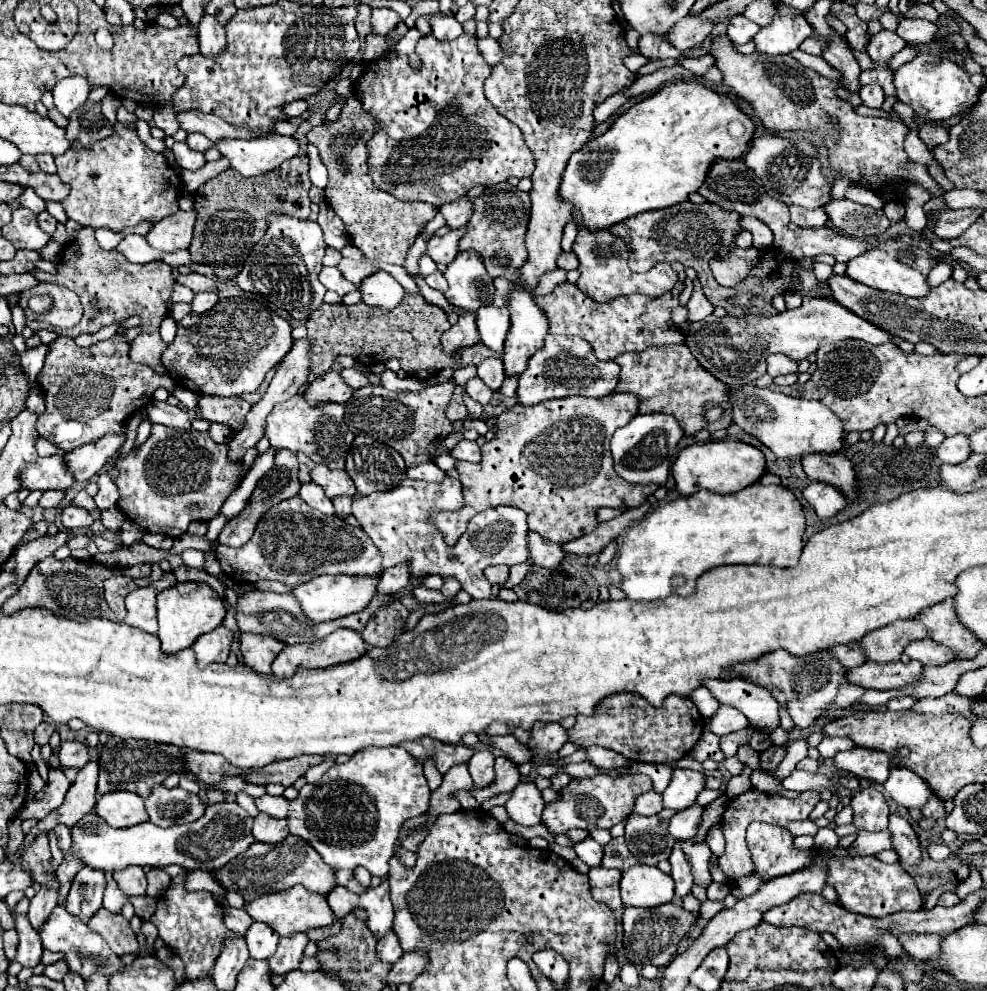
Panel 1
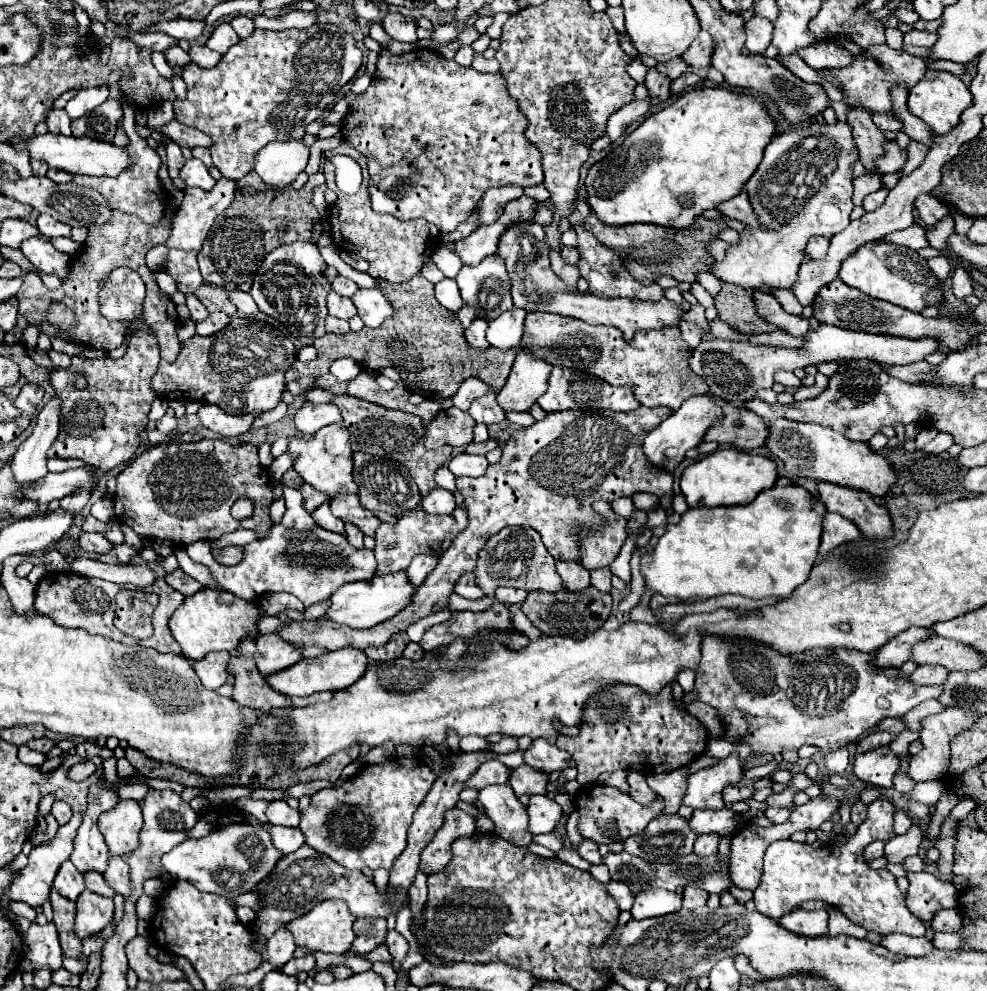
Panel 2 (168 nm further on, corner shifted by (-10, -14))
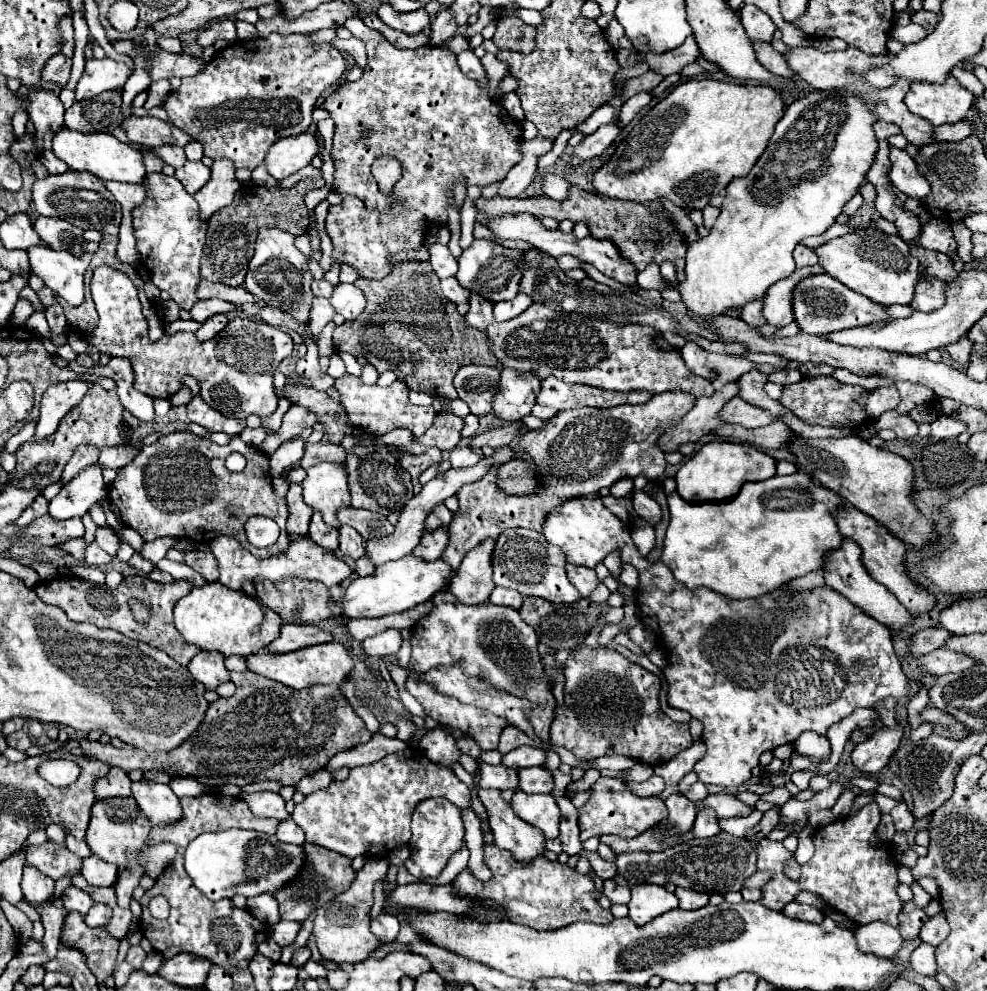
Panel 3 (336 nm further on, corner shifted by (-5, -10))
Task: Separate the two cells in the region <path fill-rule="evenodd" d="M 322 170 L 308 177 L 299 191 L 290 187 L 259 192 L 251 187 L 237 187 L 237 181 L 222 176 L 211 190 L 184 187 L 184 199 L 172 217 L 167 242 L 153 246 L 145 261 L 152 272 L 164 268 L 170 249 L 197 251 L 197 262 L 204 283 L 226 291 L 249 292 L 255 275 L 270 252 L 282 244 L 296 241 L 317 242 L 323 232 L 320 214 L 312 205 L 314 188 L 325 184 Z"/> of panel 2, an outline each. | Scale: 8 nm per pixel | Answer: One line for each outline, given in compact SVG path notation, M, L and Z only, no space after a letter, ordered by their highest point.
M322 170L310 175L299 191L284 187L259 192L251 187L237 187L232 205L214 220L200 251L197 251L204 283L226 291L249 292L264 258L275 248L296 241L317 242L323 227L321 216L312 205L312 194L316 186L325 184L324 177Z
M224 176L219 178L215 186L208 191L201 191L201 188L198 187L184 187L184 199L179 207L176 208L175 214L173 214L173 224L168 241L158 246L153 246L152 249L146 253L145 261L148 269L152 272L161 271L164 268L166 257L170 249L200 251L200 247L214 220L216 220L219 214L222 214L232 205L236 189L237 181L229 180Z

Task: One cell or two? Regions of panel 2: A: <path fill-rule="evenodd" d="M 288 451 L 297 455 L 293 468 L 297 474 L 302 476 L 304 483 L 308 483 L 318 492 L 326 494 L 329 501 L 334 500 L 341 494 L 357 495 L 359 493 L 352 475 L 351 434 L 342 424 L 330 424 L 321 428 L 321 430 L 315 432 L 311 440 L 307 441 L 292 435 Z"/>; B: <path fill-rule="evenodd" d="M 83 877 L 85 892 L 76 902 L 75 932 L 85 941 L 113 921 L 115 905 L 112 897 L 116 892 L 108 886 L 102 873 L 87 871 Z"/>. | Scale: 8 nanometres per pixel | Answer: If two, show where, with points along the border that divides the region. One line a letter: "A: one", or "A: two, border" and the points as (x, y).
A: one
B: two, border (85, 889), (98, 894), (111, 898)

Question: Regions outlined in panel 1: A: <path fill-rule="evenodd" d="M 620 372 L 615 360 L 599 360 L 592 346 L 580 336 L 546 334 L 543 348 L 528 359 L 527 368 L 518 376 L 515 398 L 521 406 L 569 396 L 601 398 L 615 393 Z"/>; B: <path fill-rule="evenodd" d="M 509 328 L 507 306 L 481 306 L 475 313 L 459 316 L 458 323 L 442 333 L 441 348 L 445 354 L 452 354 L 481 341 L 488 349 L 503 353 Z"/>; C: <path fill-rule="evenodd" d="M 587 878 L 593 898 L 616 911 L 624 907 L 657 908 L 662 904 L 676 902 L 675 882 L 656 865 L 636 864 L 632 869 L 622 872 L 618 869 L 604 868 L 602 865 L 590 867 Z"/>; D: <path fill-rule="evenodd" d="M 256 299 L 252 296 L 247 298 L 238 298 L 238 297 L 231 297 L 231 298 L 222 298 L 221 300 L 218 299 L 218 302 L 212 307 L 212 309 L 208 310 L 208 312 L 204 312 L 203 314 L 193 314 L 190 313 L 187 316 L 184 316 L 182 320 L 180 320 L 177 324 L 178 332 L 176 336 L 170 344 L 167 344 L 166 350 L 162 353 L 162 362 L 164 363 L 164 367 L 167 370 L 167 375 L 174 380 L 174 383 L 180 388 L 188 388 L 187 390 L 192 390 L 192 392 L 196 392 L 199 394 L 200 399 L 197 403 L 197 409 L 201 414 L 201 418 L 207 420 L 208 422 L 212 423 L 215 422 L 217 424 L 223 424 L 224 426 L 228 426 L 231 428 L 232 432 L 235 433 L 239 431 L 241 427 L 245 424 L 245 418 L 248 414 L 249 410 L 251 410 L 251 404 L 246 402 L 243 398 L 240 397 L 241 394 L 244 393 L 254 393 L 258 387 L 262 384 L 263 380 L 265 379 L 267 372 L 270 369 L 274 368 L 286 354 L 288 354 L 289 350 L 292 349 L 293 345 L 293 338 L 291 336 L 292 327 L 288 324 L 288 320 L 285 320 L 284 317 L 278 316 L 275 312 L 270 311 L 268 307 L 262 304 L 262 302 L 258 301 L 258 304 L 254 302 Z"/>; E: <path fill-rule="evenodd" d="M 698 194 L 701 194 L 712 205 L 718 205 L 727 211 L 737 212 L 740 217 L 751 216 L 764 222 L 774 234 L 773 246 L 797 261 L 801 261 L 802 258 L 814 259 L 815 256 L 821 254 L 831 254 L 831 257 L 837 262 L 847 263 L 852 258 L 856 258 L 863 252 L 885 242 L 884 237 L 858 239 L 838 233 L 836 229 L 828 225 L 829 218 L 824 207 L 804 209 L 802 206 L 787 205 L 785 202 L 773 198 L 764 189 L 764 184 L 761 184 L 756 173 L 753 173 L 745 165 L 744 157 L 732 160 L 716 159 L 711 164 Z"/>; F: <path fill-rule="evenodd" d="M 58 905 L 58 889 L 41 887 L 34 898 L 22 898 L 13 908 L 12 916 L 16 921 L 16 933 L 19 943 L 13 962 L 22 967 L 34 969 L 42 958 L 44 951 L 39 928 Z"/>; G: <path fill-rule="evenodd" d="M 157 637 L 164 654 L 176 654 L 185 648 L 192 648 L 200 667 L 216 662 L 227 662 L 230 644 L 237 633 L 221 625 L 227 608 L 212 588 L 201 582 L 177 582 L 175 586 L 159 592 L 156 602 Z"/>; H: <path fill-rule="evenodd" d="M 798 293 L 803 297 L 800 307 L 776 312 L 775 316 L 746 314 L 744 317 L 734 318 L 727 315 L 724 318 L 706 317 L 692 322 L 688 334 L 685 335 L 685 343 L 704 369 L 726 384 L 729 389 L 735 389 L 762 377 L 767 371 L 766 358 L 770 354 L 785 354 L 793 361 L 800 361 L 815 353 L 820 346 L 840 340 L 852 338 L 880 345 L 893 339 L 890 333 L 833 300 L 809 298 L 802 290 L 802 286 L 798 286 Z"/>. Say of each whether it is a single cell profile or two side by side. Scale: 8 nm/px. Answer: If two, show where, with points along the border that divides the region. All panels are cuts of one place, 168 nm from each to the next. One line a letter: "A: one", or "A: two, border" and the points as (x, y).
A: one
B: two, border (475, 313), (475, 324), (480, 340)
C: two, border (623, 872), (618, 886), (621, 901), (624, 905)
D: two, border (200, 395), (237, 395), (239, 397)
E: two, border (789, 205), (790, 219), (801, 228), (805, 226), (827, 225)
F: two, border (30, 900), (26, 917), (29, 923), (38, 931)
G: two, border (221, 625), (203, 633), (191, 647)
H: one

